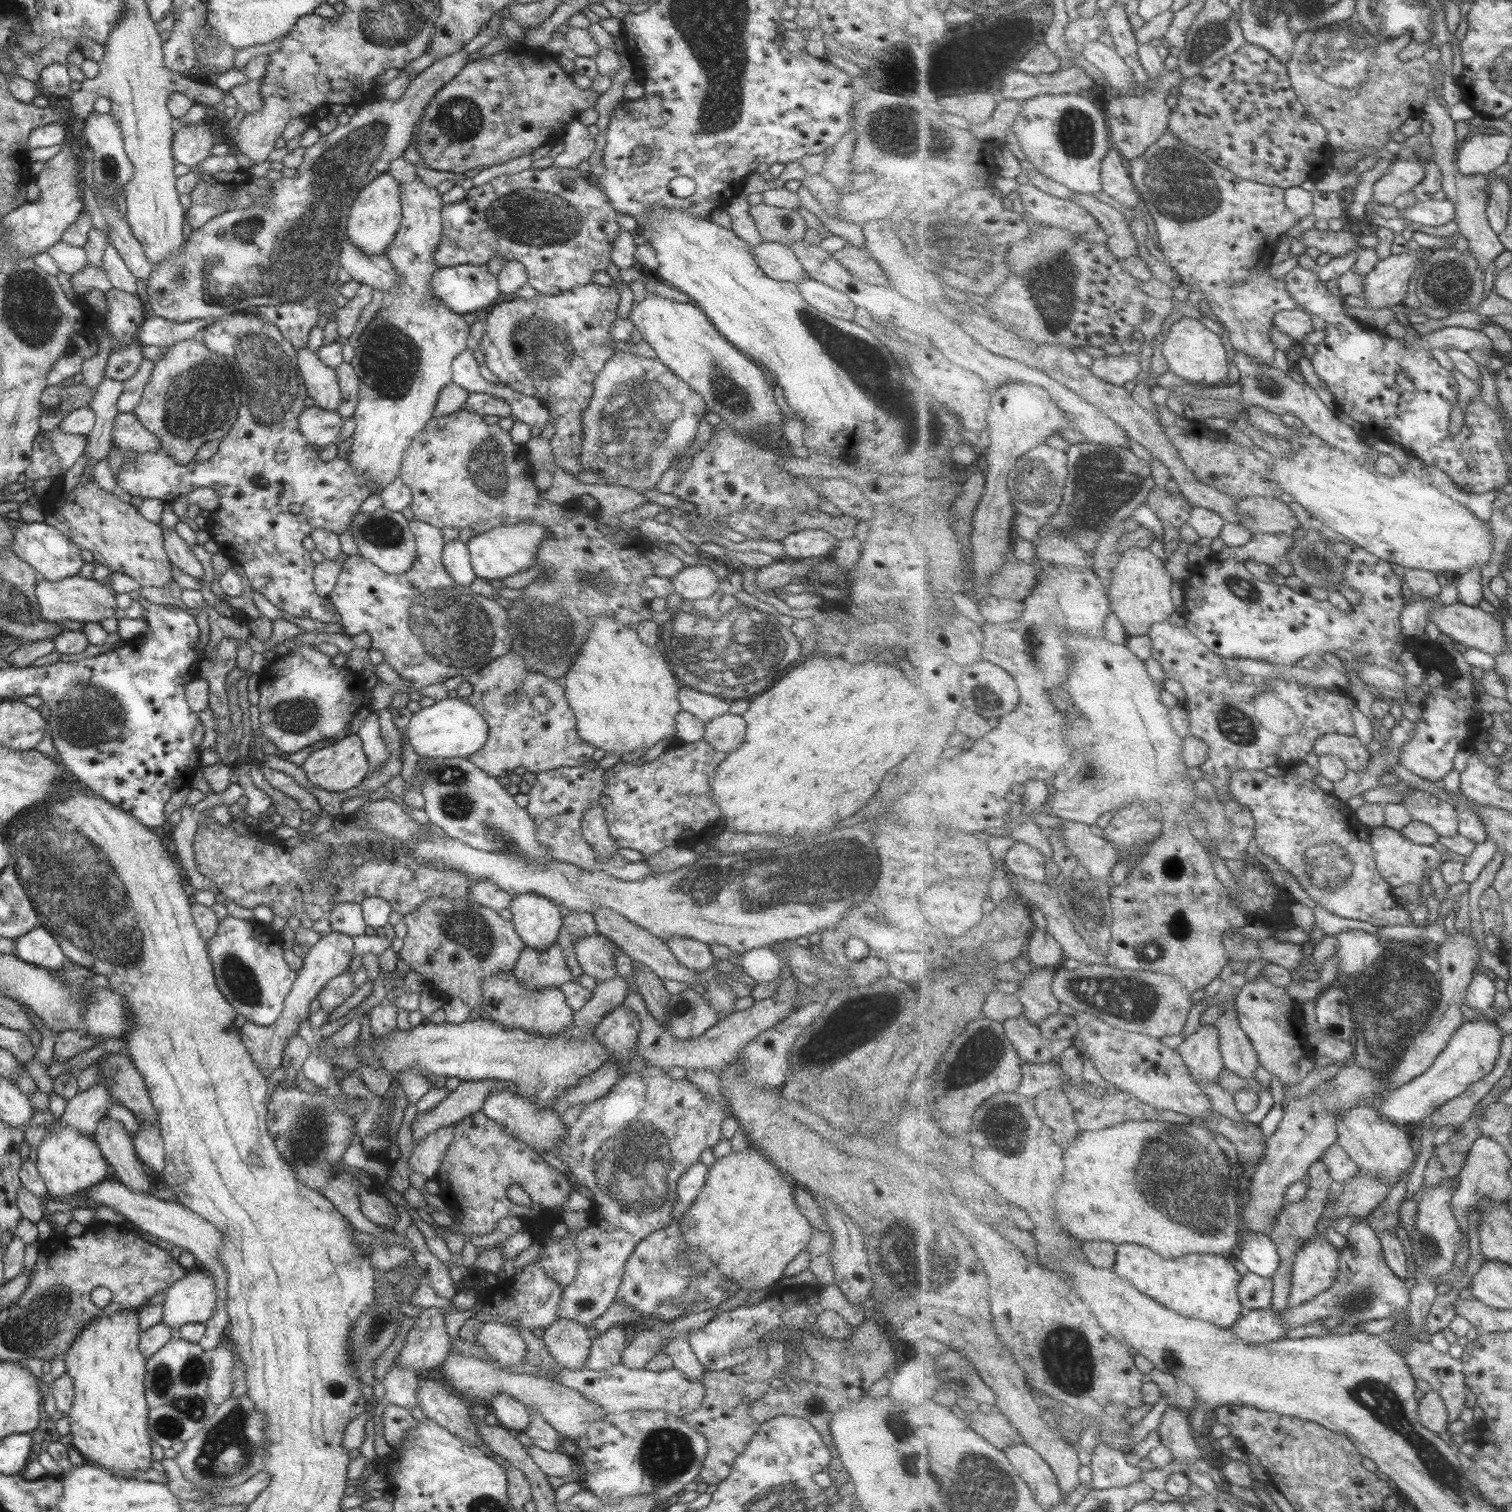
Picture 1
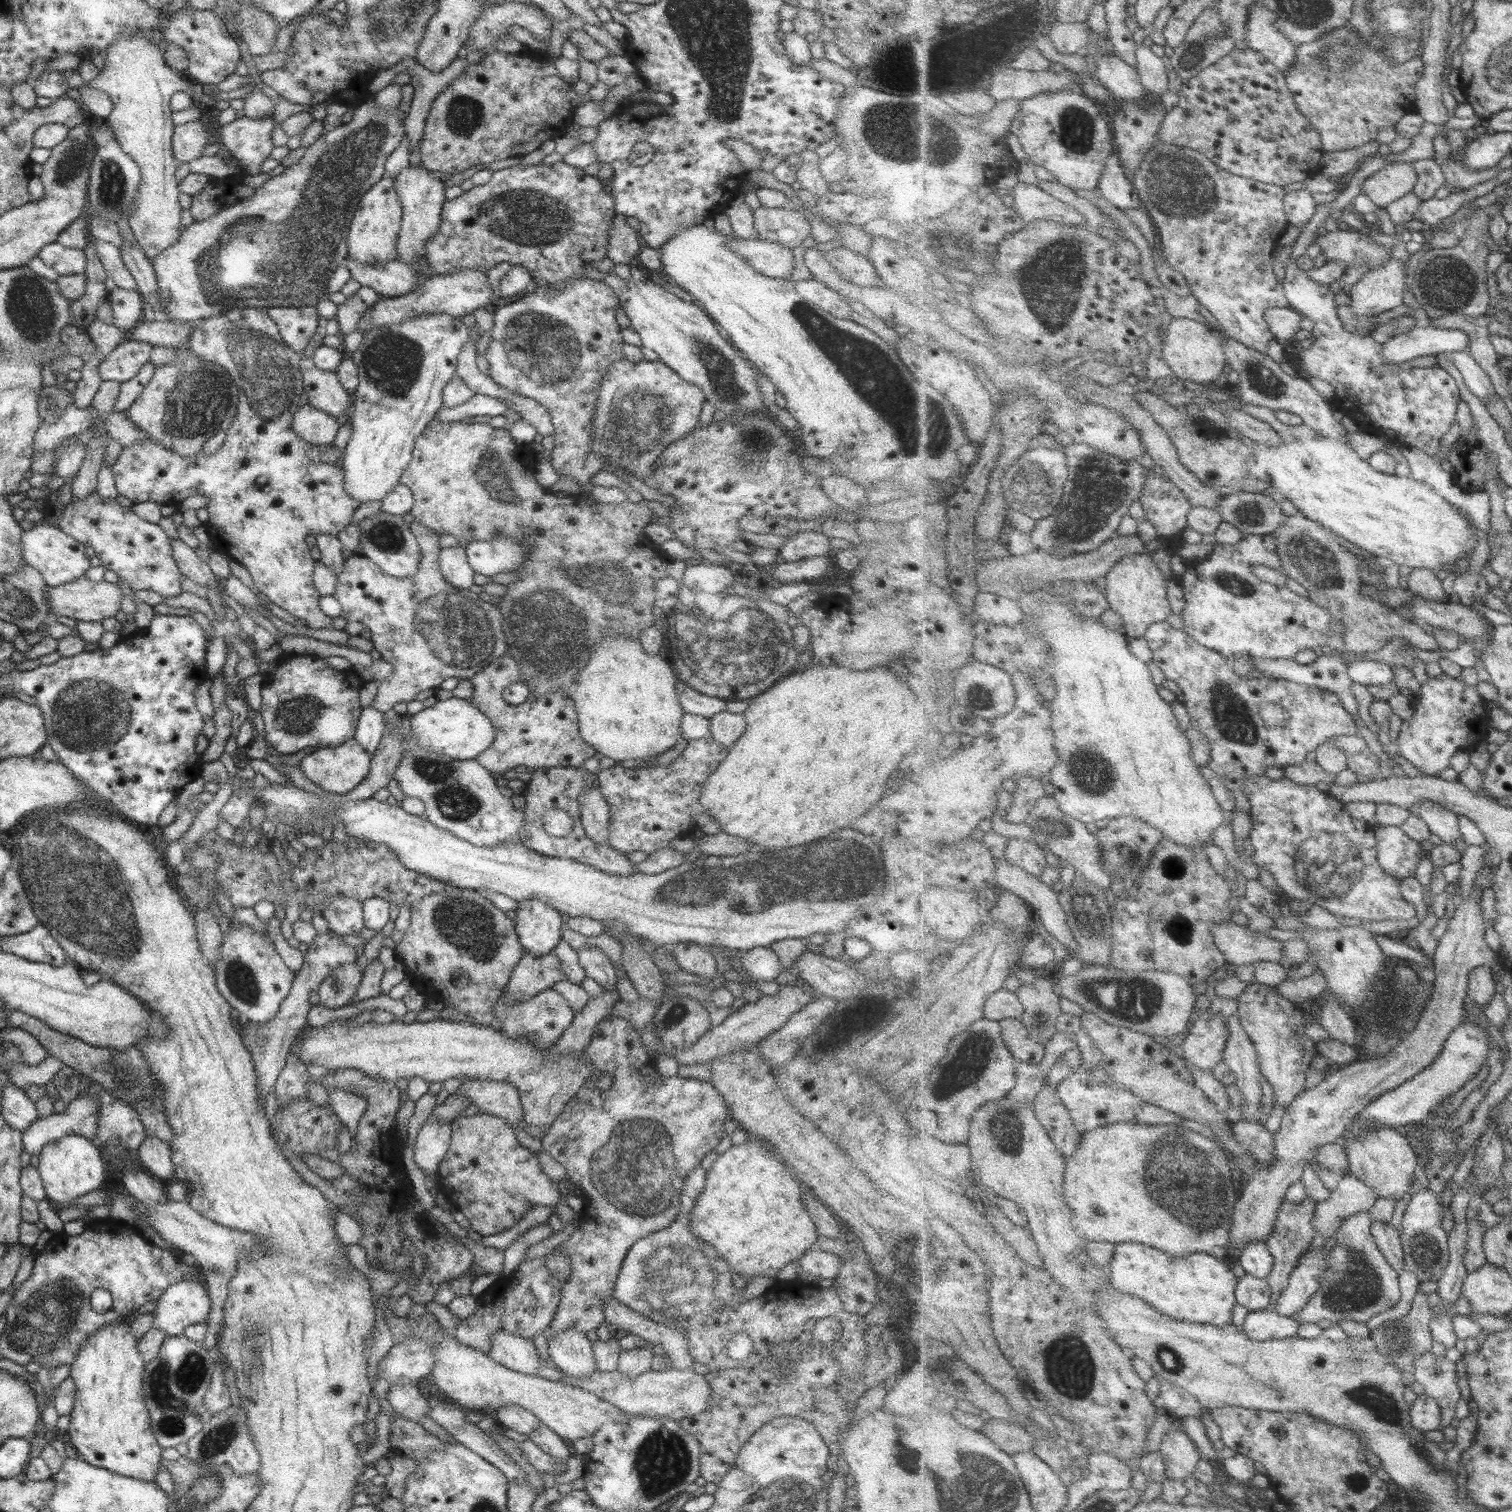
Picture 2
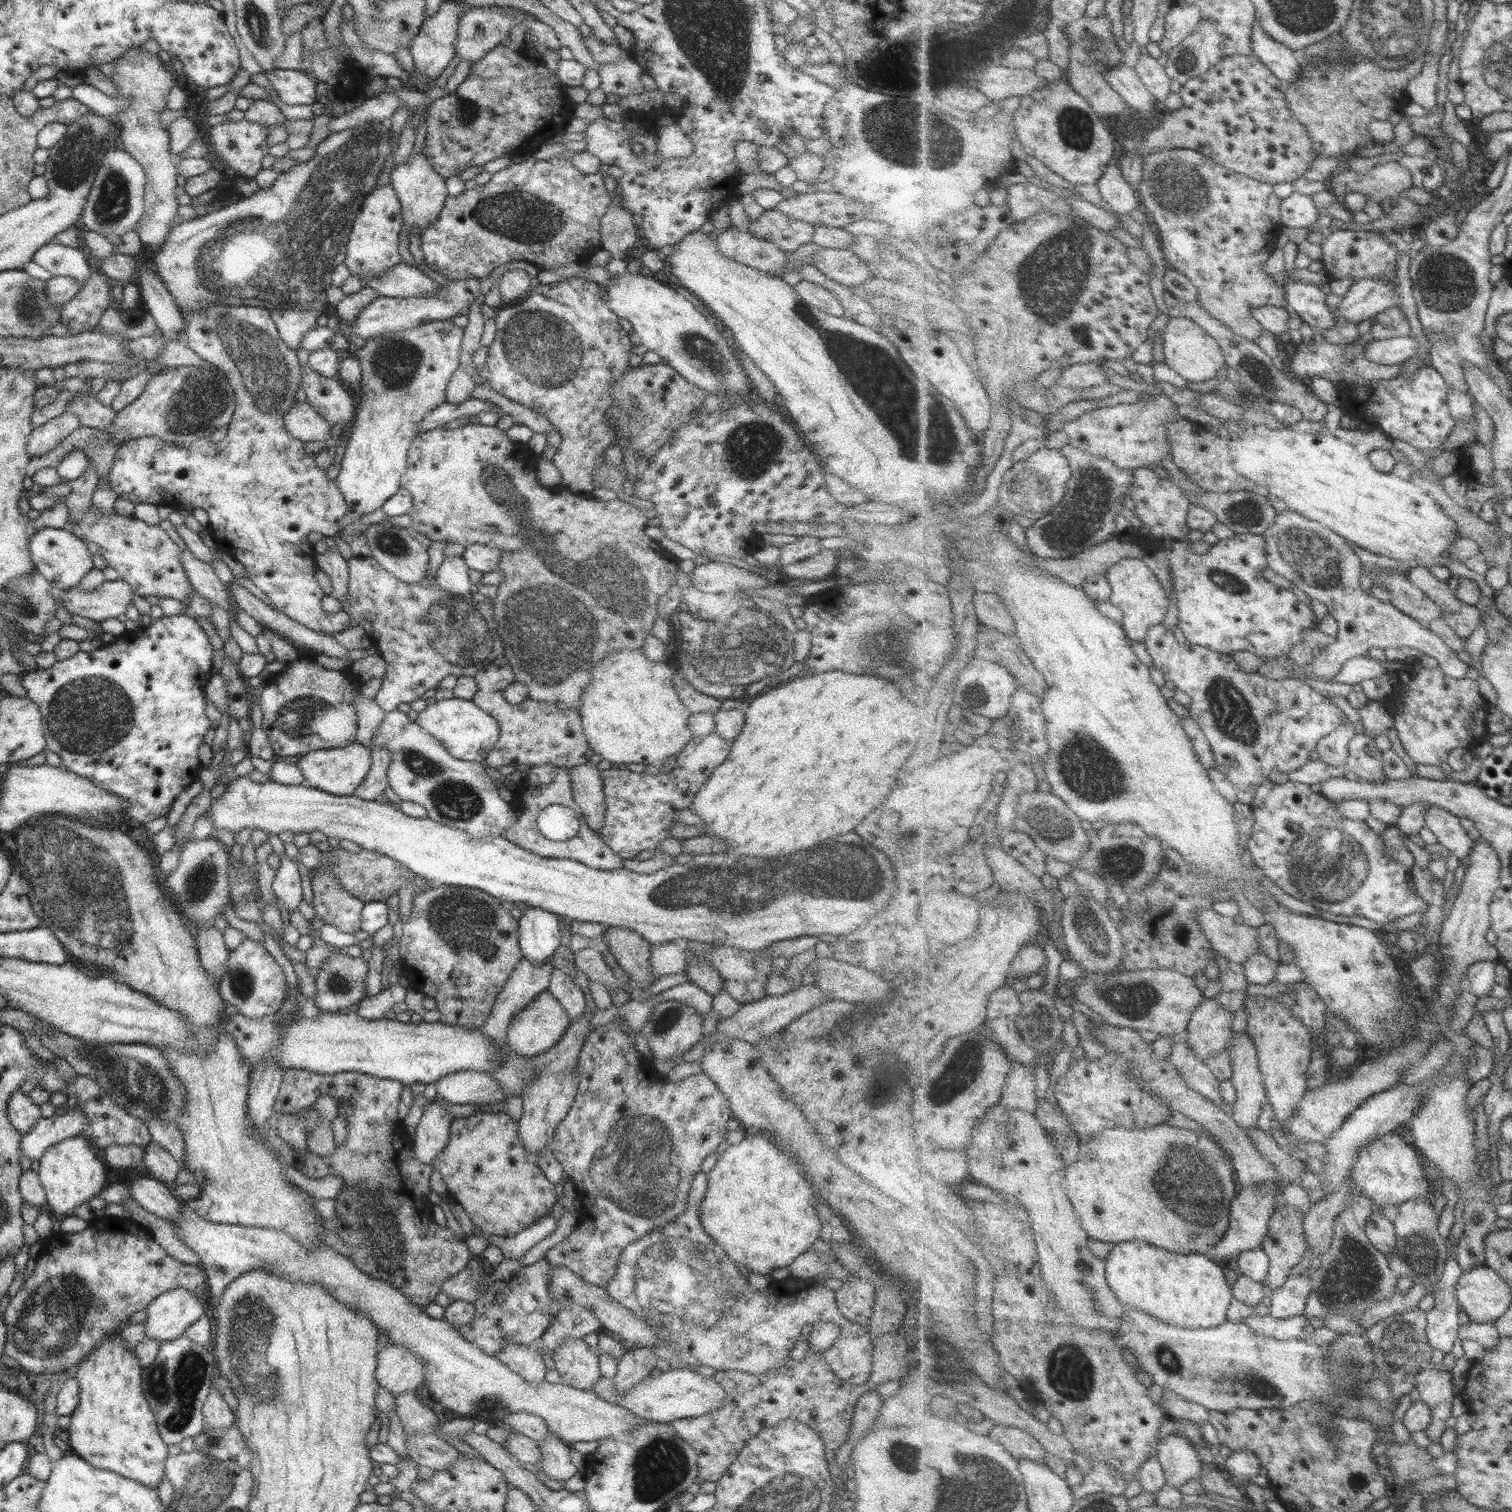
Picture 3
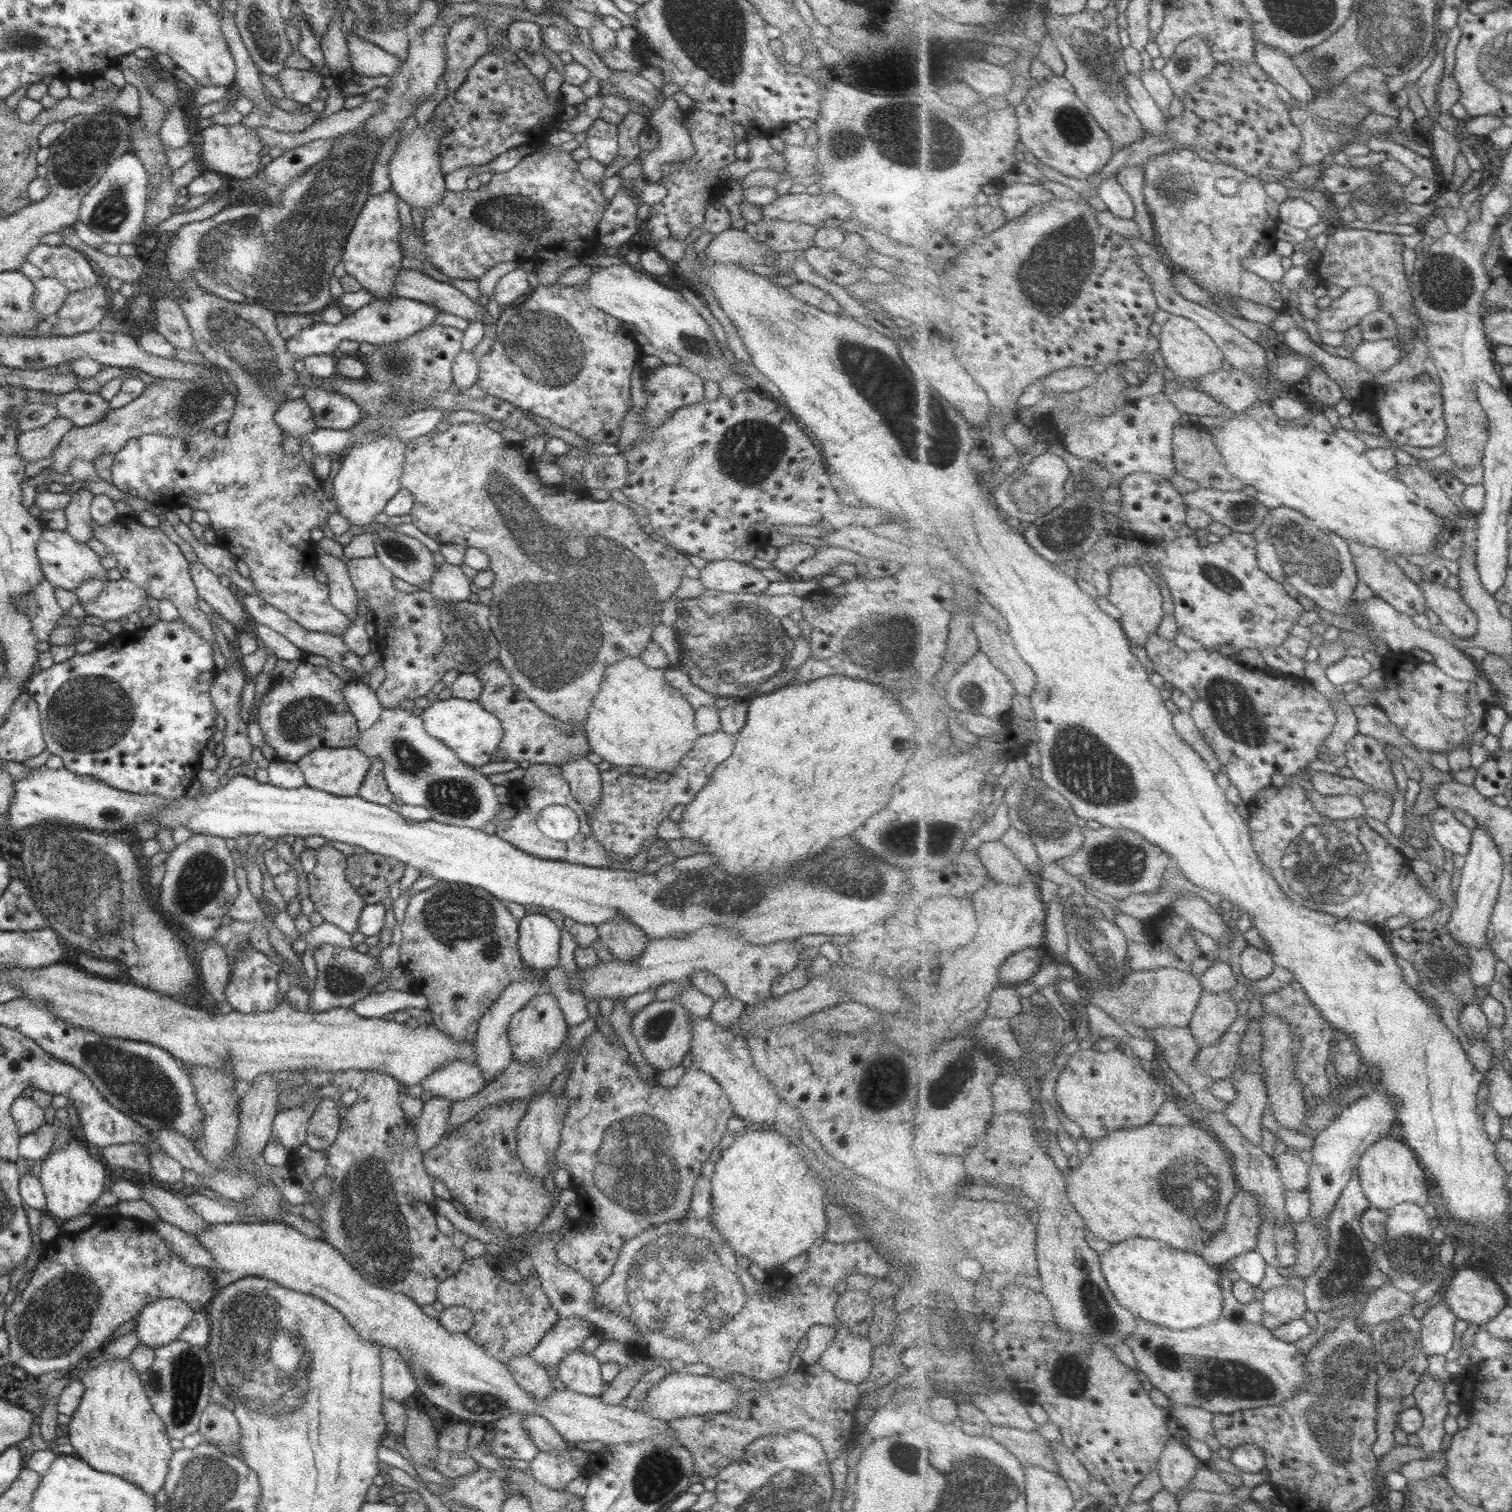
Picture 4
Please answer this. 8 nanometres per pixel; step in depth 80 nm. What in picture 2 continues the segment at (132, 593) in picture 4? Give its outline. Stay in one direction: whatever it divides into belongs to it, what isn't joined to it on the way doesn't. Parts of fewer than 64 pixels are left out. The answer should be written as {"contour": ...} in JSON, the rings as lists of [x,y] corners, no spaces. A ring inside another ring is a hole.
{"contour":[[[84,577],[68,584],[53,587],[46,585],[43,590],[43,597],[49,606],[48,615],[51,619],[55,619],[56,616],[68,616],[74,620],[84,620],[84,622],[102,622],[105,618],[114,617],[121,610],[120,602],[124,596],[118,582],[90,582]]]}

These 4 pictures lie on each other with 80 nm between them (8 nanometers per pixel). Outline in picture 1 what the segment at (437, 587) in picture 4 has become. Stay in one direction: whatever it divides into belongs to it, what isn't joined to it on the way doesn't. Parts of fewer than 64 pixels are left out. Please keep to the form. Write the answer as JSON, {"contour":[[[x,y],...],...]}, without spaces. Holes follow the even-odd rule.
{"contour":[[[461,539],[445,542],[442,564],[448,576],[459,585],[469,587],[477,578],[471,566],[468,545]]]}

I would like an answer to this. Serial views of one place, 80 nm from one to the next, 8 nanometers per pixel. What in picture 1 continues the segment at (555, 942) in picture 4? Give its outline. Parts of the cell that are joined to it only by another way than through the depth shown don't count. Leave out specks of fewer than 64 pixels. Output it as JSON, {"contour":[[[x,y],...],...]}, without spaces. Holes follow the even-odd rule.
{"contour":[[[522,893],[512,897],[509,910],[515,932],[526,947],[543,951],[558,940],[563,918],[559,906],[549,898]]]}

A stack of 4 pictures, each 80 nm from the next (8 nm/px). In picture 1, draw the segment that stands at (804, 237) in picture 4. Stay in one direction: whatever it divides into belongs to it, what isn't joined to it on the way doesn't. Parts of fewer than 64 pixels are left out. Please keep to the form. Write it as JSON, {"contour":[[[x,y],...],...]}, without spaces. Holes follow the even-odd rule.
{"contour":[[[760,203],[750,208],[755,225],[767,242],[778,242],[791,247],[804,236],[807,226],[798,210],[776,208]]]}

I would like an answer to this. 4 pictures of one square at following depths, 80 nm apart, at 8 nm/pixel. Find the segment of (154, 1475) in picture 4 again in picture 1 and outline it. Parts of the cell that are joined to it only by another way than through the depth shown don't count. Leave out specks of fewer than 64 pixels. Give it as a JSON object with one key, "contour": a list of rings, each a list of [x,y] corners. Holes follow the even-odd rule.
{"contour":[[[118,1309],[110,1316],[104,1315],[88,1321],[64,1354],[66,1370],[73,1380],[75,1393],[72,1408],[67,1414],[72,1433],[71,1443],[87,1463],[122,1472],[148,1472],[152,1469],[149,1407],[144,1394],[147,1358],[139,1351],[140,1337],[138,1310]]]}

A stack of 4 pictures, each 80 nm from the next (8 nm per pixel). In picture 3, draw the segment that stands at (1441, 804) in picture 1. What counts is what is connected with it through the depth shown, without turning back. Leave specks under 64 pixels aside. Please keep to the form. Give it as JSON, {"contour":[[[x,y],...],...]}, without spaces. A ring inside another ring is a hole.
{"contour":[[[1432,805],[1427,810],[1427,826],[1443,846],[1461,859],[1471,856],[1476,842],[1464,828],[1462,819],[1447,808]]]}

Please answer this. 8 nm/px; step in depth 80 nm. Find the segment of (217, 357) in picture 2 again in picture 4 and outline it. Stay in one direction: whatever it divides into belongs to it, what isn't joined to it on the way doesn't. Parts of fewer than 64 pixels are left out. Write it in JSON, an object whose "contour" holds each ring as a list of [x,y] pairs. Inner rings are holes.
{"contour":[[[189,274],[185,278],[185,284],[178,288],[176,292],[176,300],[179,302],[180,308],[183,310],[189,327],[194,337],[195,348],[203,353],[206,361],[215,361],[218,367],[225,369],[225,371],[232,377],[232,382],[237,386],[238,396],[236,399],[236,410],[229,420],[229,428],[224,437],[218,437],[215,434],[215,429],[204,430],[198,432],[192,436],[180,438],[180,437],[162,437],[160,435],[145,435],[142,437],[135,437],[131,439],[120,452],[114,456],[114,465],[112,466],[112,484],[116,486],[120,492],[124,494],[130,494],[130,496],[141,498],[146,500],[148,503],[153,505],[162,506],[167,508],[168,511],[173,511],[176,508],[189,507],[196,510],[204,510],[210,517],[210,525],[212,526],[216,535],[216,544],[222,548],[228,549],[236,558],[237,561],[242,561],[248,565],[250,569],[250,581],[254,583],[256,590],[258,590],[258,596],[262,597],[264,602],[271,604],[274,608],[281,610],[284,614],[287,614],[292,620],[295,620],[300,626],[313,630],[314,632],[327,632],[331,635],[341,637],[348,627],[351,625],[351,620],[337,608],[331,605],[329,599],[329,588],[327,583],[318,582],[314,576],[314,572],[317,570],[318,555],[315,549],[315,542],[310,539],[310,530],[312,528],[322,528],[322,526],[328,525],[328,518],[330,515],[338,513],[338,502],[333,498],[328,498],[326,492],[324,492],[324,482],[316,477],[316,474],[308,462],[303,460],[301,454],[294,456],[286,456],[284,453],[284,436],[282,436],[283,430],[278,427],[274,420],[275,412],[288,401],[286,392],[290,388],[294,388],[299,384],[300,373],[294,369],[294,362],[296,360],[290,351],[287,351],[287,340],[284,340],[280,336],[277,322],[275,319],[275,313],[267,308],[260,305],[247,304],[246,302],[230,301],[223,299],[220,296],[216,296],[211,292],[202,290],[193,280],[193,276]]]}

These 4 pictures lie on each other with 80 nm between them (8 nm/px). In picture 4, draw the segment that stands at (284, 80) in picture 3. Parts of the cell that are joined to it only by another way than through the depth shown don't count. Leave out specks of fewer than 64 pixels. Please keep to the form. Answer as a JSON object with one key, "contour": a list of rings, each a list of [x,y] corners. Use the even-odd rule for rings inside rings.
{"contour":[[[288,68],[281,70],[274,77],[280,82],[284,97],[300,105],[309,105],[314,99],[318,99],[323,86],[322,77],[314,69]]]}

